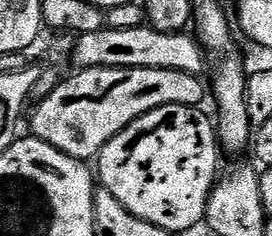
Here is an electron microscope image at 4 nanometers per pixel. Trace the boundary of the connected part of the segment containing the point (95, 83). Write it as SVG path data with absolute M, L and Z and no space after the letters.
M86 68L69 75L45 100L39 101L32 112L31 135L36 139L62 150L75 160L85 162L99 157L101 150L110 142L110 138L117 136L130 122L134 122L142 114L155 108L177 104L191 108L203 105L206 88L200 85L201 77L191 72L178 70L154 70L153 68Z

